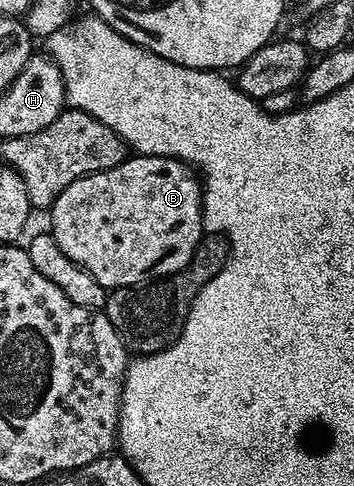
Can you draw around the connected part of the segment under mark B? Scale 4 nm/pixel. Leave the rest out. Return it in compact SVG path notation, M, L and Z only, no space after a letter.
M134 154L124 162L117 164L114 169L109 168L103 172L93 172L91 176L82 176L58 195L56 202L49 209L48 215L50 215L49 231L56 238L60 250L64 250L64 254L68 254L68 258L72 258L72 262L76 262L76 266L84 266L84 270L88 270L88 274L92 274L92 278L96 278L96 282L100 282L100 286L104 286L107 290L142 284L145 280L151 278L165 278L174 275L174 273L186 267L186 263L192 258L192 254L197 250L204 235L202 184L200 183L199 173L180 160L173 160L171 156Z

